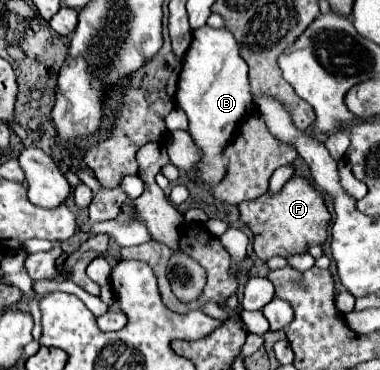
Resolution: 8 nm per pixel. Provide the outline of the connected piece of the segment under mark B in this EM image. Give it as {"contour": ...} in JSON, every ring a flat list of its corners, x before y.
{"contour":[[202,26,194,30,194,38,184,54,182,72,178,78,176,104,186,112,190,122,188,132,204,152,202,162,198,162,194,168,196,176,202,176,202,184,206,184,206,188,218,184,226,170,226,160,220,154,234,138,238,122,242,122,252,110,248,66,240,56,238,42,226,28,214,30,210,26]]}

